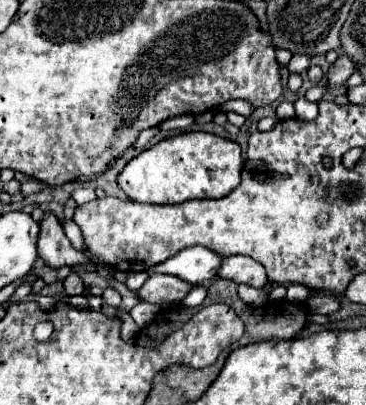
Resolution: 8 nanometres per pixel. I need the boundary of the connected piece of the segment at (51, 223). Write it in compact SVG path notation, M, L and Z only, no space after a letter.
M46 211L44 221L40 223L40 237L38 237L38 257L50 267L50 269L62 269L70 265L81 263L93 263L97 267L104 267L101 263L94 263L88 254L76 251L68 237L64 235L60 221L54 213Z

